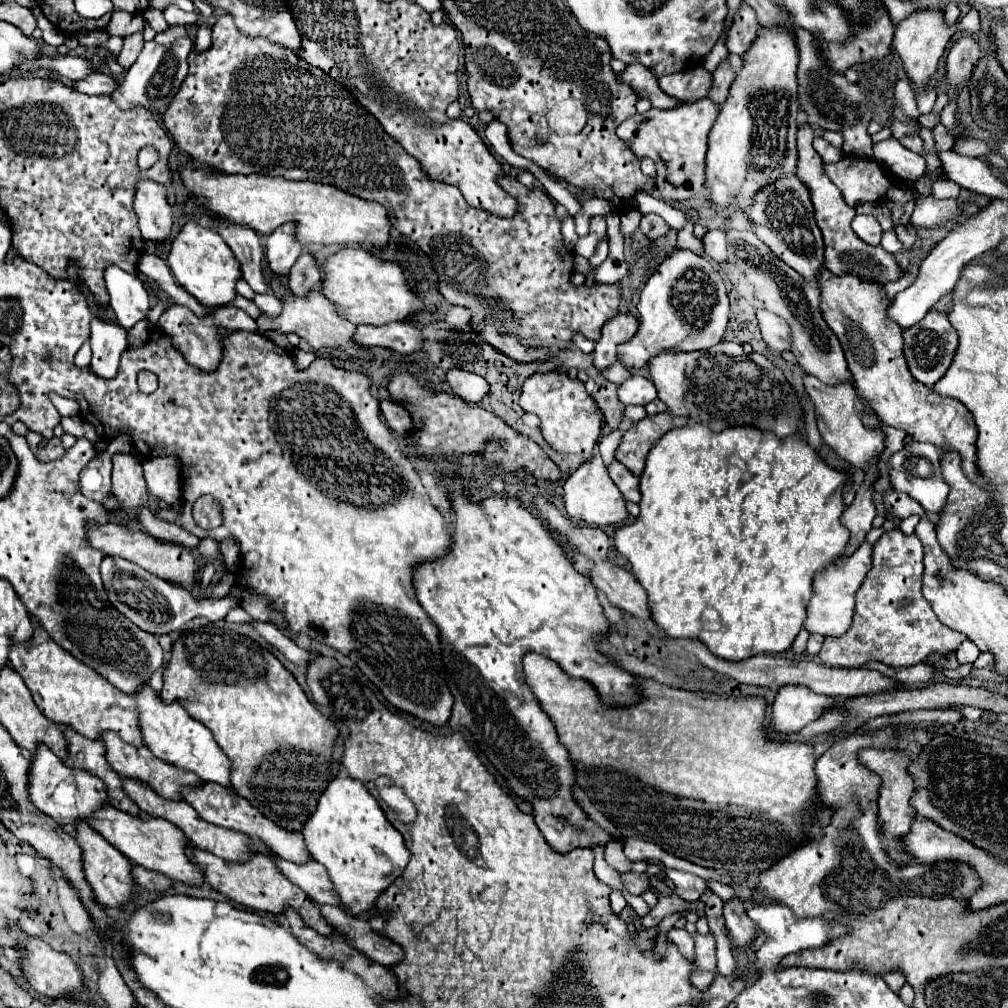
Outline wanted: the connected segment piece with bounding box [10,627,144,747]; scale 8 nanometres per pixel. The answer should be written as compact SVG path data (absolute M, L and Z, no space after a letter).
M34 627L34 637L30 637L30 641L10 647L10 665L28 685L38 709L56 725L70 725L90 739L100 739L100 733L110 729L126 743L136 747L144 745L138 727L136 703L130 695L114 689L114 685L98 677L94 669L66 653L42 627Z

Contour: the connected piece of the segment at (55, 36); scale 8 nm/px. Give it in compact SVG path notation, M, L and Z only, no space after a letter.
M39 6L34 7L32 12L37 20L37 27L40 27L42 31L42 39L44 39L48 45L54 45L54 47L62 45L62 43L64 43L64 33L62 33L60 29L56 31L56 27L50 25L50 21L46 19Z

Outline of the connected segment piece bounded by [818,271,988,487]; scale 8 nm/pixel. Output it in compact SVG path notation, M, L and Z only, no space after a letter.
M828 271L820 273L818 283L822 289L822 315L840 339L858 397L884 425L902 429L912 435L914 441L932 443L942 451L956 451L962 457L966 477L982 487L988 487L988 481L976 463L978 429L972 413L958 399L942 397L934 389L914 381L902 353L902 329L886 317L890 301L884 299L884 289L854 275L838 277Z

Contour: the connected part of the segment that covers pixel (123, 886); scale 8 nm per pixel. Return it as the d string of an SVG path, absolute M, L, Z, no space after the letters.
M82 821L82 825L76 825L76 835L74 837L80 843L82 869L84 869L88 885L92 887L92 893L94 893L96 901L102 903L102 905L108 905L108 907L122 905L132 893L132 875L130 875L128 857L124 857L102 835L98 835L90 825L86 825L86 821Z

